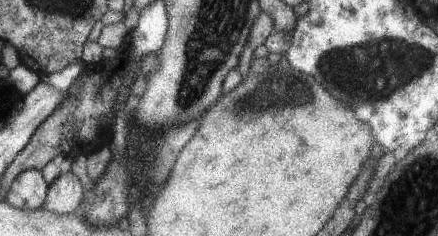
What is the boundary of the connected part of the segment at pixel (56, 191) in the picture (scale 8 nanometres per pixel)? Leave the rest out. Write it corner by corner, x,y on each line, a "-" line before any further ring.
69,172
59,174
48,185
47,198
40,208
60,214
73,213
80,206
84,191
77,177

